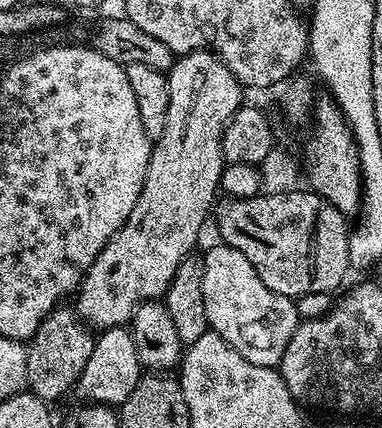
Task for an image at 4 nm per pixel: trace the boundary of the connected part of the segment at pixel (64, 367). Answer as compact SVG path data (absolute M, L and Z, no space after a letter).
M69 306L58 308L39 326L39 330L27 344L27 378L28 391L46 402L61 400L68 392L77 387L79 374L91 358L95 339L94 329L90 328L76 311Z

